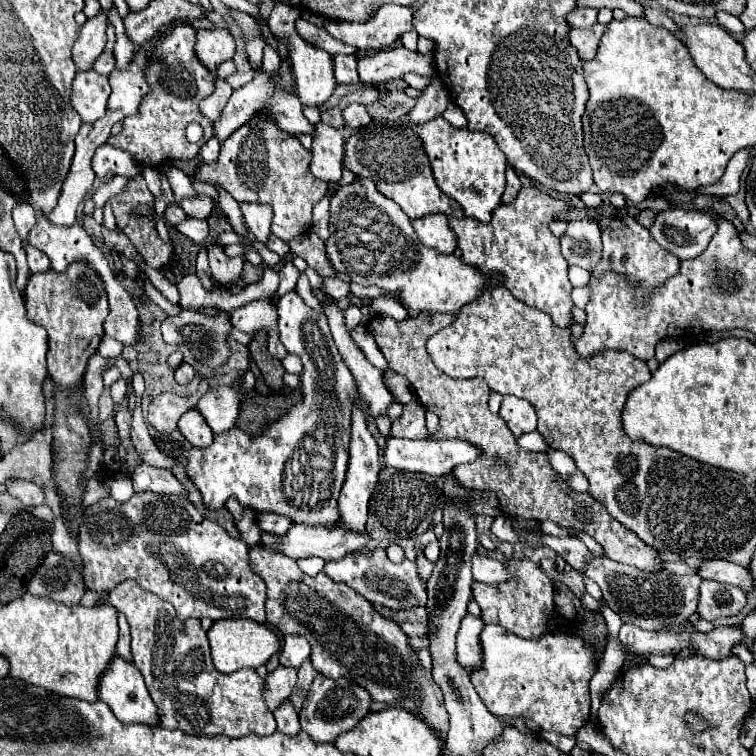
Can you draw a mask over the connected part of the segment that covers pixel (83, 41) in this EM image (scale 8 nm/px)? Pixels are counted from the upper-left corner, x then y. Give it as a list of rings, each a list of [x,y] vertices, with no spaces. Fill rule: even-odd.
[[[97,15],[95,19],[89,19],[79,35],[77,41],[73,45],[73,61],[77,65],[77,69],[81,71],[89,71],[93,67],[93,61],[103,53],[107,37],[105,37],[105,15]]]

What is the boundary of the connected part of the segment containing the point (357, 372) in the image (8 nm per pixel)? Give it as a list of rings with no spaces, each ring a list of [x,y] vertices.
[[[329,299],[327,305],[323,305],[335,345],[339,349],[339,353],[343,355],[345,365],[351,369],[357,385],[359,385],[359,393],[361,397],[369,403],[369,415],[377,417],[379,413],[387,413],[389,403],[393,401],[391,393],[385,389],[383,381],[381,381],[381,371],[377,367],[373,367],[365,355],[361,353],[361,349],[353,343],[349,331],[345,329],[345,319],[343,319],[343,311],[335,305],[333,299]]]

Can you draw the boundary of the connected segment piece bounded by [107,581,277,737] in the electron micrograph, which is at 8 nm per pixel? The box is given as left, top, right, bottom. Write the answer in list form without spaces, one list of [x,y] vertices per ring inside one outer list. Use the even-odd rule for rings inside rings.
[[[133,581],[117,585],[107,595],[107,601],[117,611],[125,613],[131,625],[133,663],[141,675],[145,675],[145,685],[157,705],[159,727],[209,737],[275,733],[275,717],[263,701],[265,679],[259,677],[254,668],[244,668],[231,674],[219,673],[213,667],[209,641],[199,619],[179,621],[173,605],[141,589]]]

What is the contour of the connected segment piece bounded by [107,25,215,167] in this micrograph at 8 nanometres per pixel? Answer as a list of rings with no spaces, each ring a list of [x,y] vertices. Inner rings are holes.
[[[175,25],[167,33],[167,37],[155,49],[147,69],[149,85],[155,91],[145,97],[137,115],[123,119],[121,135],[107,141],[113,147],[129,151],[141,167],[157,167],[169,159],[193,159],[201,145],[213,137],[213,123],[201,115],[199,101],[213,93],[215,77],[209,73],[209,69],[205,69],[205,65],[201,65],[201,61],[197,61],[195,41],[195,29],[189,25]],[[191,121],[197,121],[203,127],[203,137],[199,143],[189,143],[185,137],[185,127]]]

